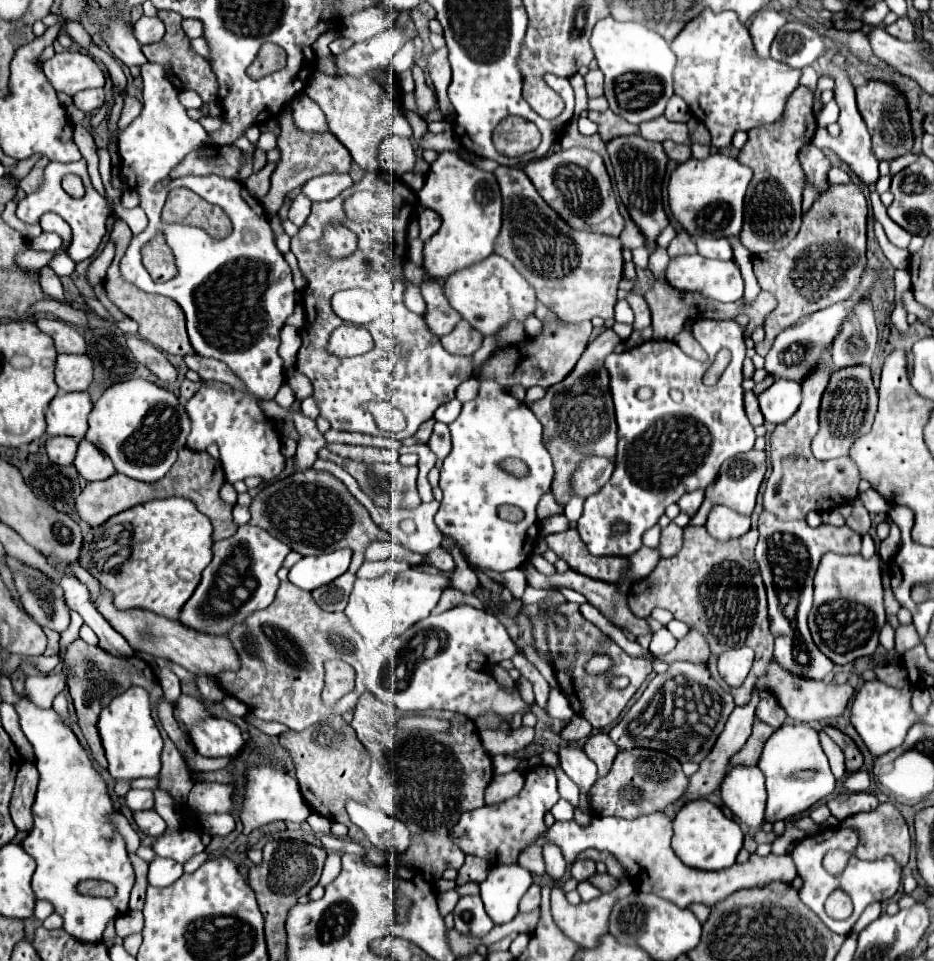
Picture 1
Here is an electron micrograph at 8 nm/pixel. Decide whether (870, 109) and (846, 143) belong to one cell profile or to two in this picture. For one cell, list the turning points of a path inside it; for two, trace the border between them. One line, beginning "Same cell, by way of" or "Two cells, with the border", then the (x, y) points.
Two cells, with the border (856, 89), (857, 106), (861, 116), (863, 116), (864, 123), (867, 125), (873, 148), (875, 148), (875, 155), (879, 161)

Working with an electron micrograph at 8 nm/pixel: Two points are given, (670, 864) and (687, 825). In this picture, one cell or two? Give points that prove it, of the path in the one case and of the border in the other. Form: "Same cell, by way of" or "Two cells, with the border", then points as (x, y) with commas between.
Two cells, with the border (674, 814), (672, 847), (675, 854), (687, 866), (701, 870), (719, 871), (729, 868), (729, 866), (733, 866), (736, 863)

